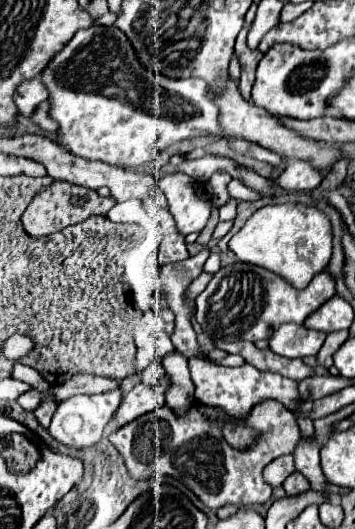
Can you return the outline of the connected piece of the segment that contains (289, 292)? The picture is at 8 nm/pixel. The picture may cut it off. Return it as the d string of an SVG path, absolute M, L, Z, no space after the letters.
M236 262L232 266L222 266L214 274L206 290L196 298L196 320L212 340L268 340L270 334L274 334L274 330L282 324L302 324L334 294L334 280L328 272L316 274L304 290L296 290L290 284L286 284L280 276L264 268Z

